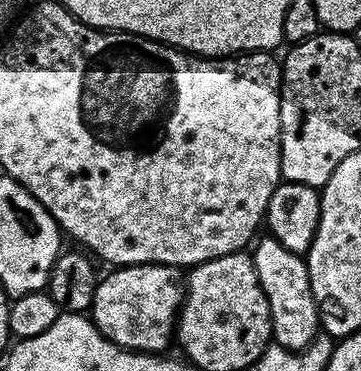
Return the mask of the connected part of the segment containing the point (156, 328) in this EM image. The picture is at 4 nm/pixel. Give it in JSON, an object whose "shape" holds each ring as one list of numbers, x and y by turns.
{"shape":[[142,264,141,266,122,266,111,271,113,274,108,274,99,279,96,283,96,291,94,292,94,300,92,301,92,308,90,311,90,317,92,323,96,325,102,332,102,336,106,336,114,344,118,344,122,348,127,350,139,350,141,354,160,354,161,352,167,351,164,350,168,345,173,345,174,342,174,331,178,326,178,311,184,300,184,291,185,287,180,286,176,283,176,277,179,274,182,274,181,267,178,266,163,266,162,264]]}

